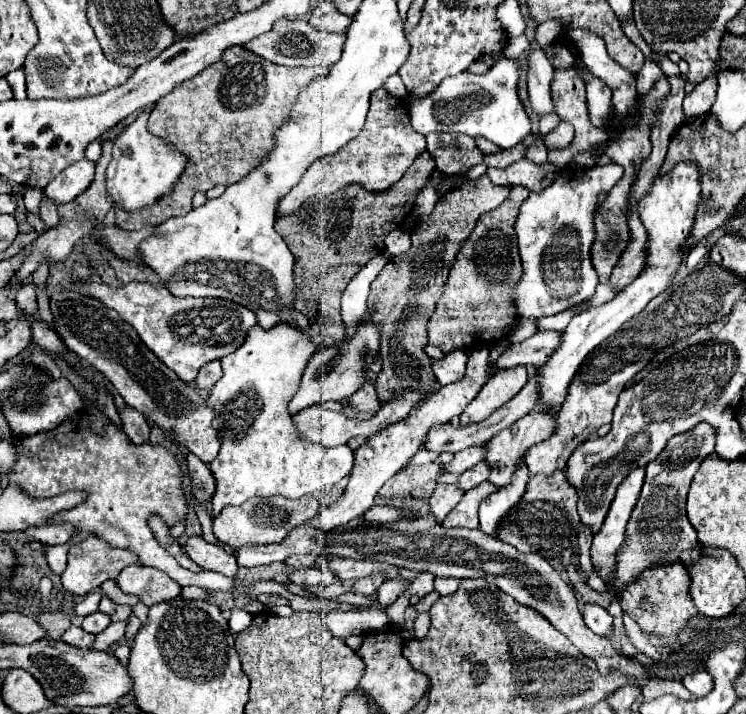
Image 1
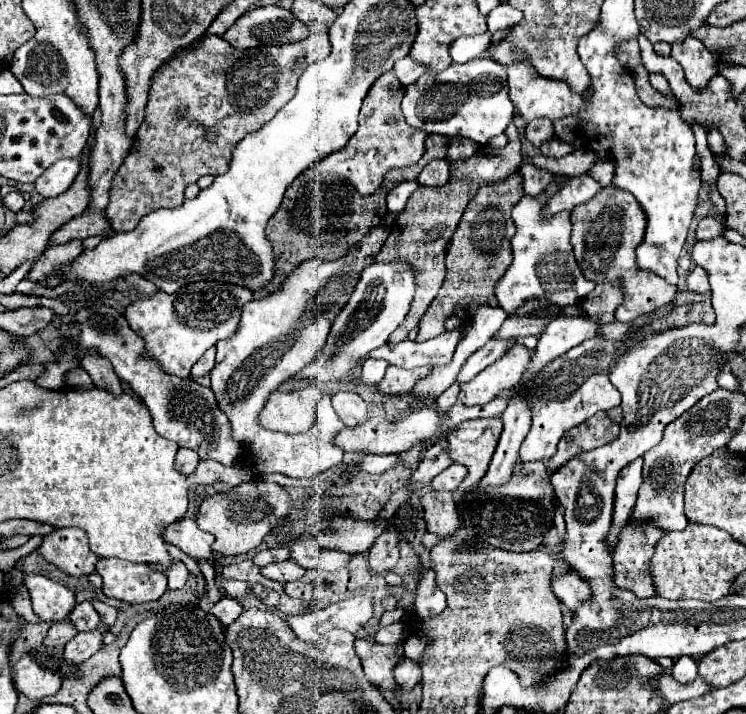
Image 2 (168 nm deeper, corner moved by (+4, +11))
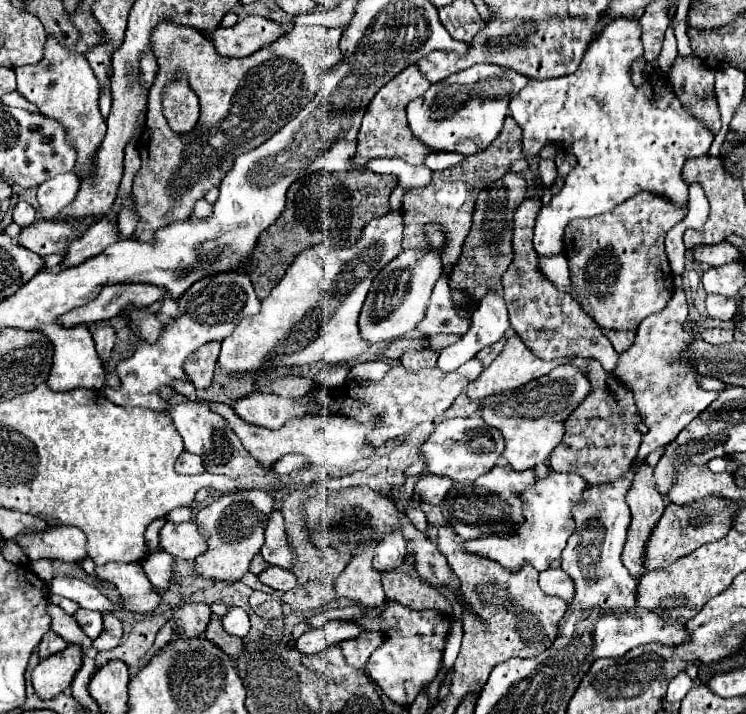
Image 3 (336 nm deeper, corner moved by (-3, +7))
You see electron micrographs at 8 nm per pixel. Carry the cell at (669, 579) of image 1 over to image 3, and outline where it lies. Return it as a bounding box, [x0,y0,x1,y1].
[622,461,664,579]

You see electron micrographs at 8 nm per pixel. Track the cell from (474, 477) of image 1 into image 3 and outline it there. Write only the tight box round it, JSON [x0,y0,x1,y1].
[414,475,452,505]

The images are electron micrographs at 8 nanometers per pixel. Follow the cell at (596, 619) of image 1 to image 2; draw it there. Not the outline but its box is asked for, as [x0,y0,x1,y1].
[553,573,591,609]

